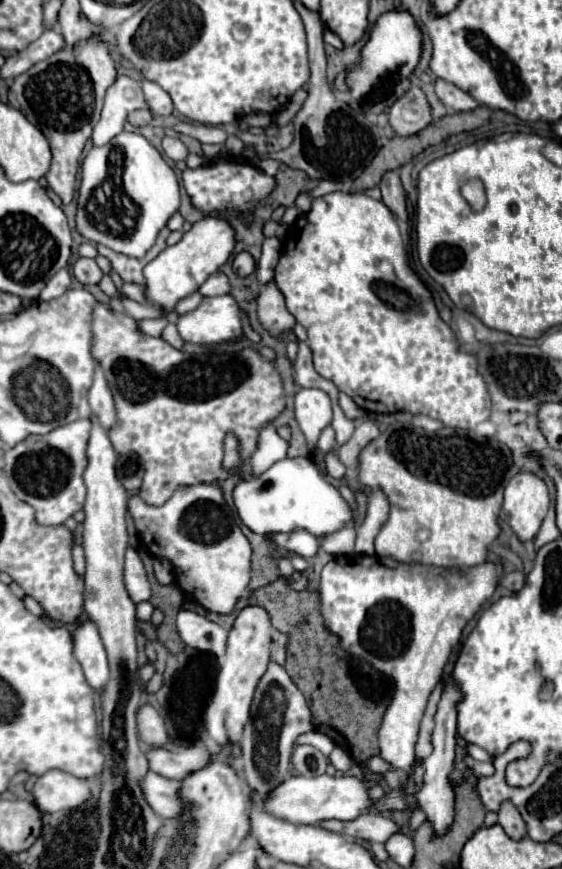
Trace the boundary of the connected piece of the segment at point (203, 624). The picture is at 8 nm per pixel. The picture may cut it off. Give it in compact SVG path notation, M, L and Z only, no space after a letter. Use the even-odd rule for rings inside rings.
M181 610L177 614L177 632L185 646L211 652L213 656L225 654L225 644L227 644L227 630L221 628L219 624L207 620L201 614Z

